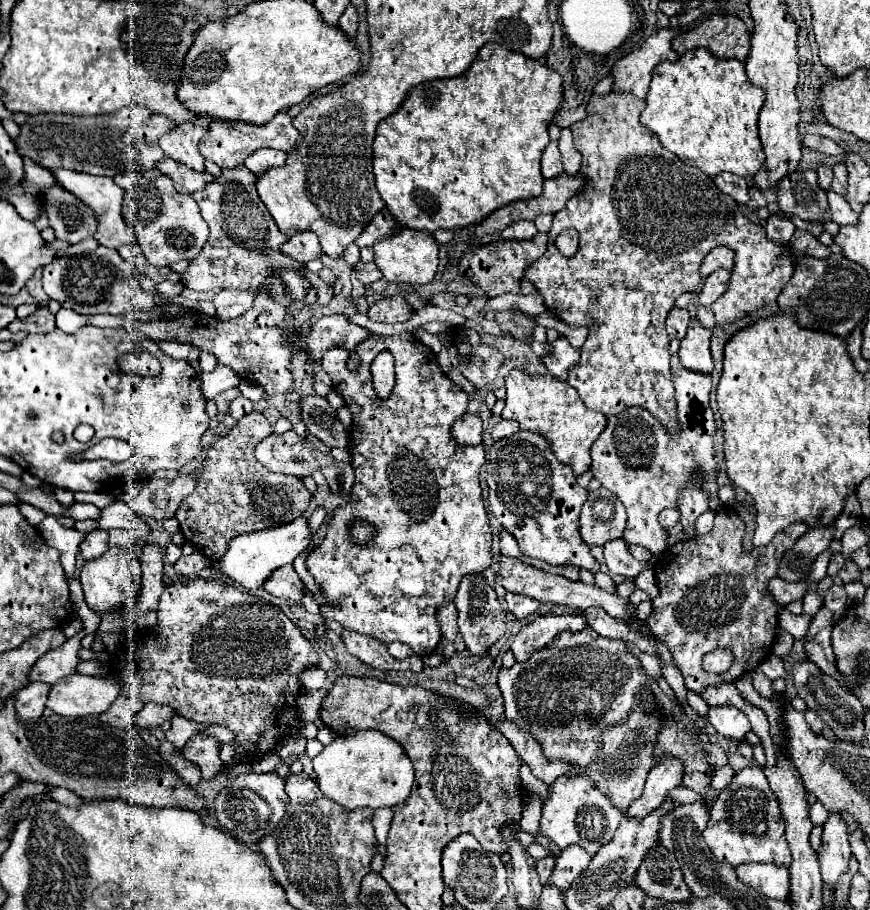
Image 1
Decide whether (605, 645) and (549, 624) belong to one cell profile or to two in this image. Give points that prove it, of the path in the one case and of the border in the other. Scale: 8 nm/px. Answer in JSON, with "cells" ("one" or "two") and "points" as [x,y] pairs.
{"cells":"two","points":[[517,662],[527,661],[529,656],[543,649],[558,633],[564,631],[576,632],[584,629],[587,624]]}

